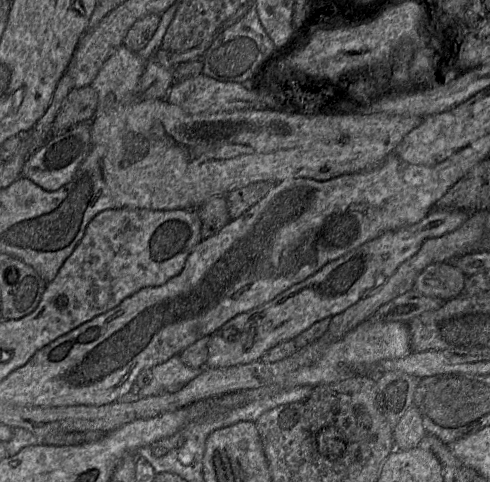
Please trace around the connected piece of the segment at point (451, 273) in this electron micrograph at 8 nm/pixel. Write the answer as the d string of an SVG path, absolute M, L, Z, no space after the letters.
M436 263L418 275L413 290L447 301L463 294L466 279L467 276L453 263Z

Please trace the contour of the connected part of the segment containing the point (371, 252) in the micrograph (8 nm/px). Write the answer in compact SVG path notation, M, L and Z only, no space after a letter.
M433 208L421 221L381 234L346 255L327 263L315 274L300 283L294 284L266 304L235 316L209 336L205 368L226 368L258 361L268 350L282 342L293 341L294 338L316 322L340 314L355 304L367 292L392 277L398 267L415 255L426 240L437 238L456 230L468 219L470 214L472 213L466 213L461 210L439 210Z

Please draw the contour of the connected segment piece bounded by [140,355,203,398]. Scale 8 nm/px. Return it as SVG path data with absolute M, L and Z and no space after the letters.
M179 355L152 368L153 378L140 391L141 398L176 392L195 379L203 369L185 365Z

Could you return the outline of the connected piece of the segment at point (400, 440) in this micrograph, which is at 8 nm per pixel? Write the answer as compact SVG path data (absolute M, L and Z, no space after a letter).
M411 407L393 429L395 450L410 450L421 445L426 436L422 418L415 407Z

